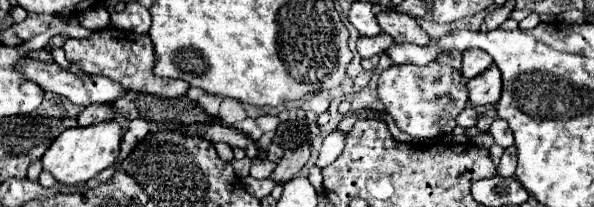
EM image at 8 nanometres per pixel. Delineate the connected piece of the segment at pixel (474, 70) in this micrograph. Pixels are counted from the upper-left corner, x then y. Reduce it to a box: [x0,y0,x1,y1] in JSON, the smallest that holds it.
[462,48,494,80]

